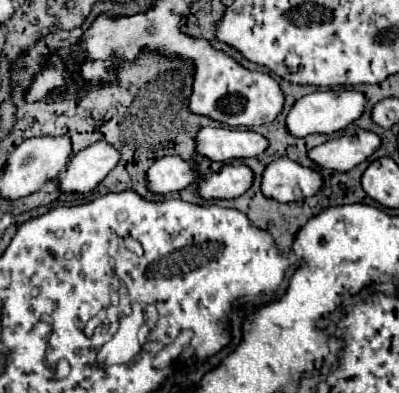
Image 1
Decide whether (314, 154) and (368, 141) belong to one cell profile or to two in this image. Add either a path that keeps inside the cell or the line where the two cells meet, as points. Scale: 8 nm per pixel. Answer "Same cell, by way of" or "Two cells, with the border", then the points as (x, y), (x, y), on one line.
Same cell, by way of (342, 156)

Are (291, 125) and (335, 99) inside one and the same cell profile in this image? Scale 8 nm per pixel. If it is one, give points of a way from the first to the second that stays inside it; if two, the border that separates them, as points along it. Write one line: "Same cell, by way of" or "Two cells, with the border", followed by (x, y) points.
Same cell, by way of (315, 119)

